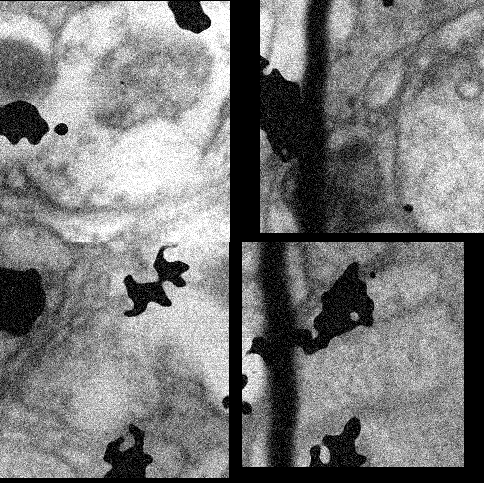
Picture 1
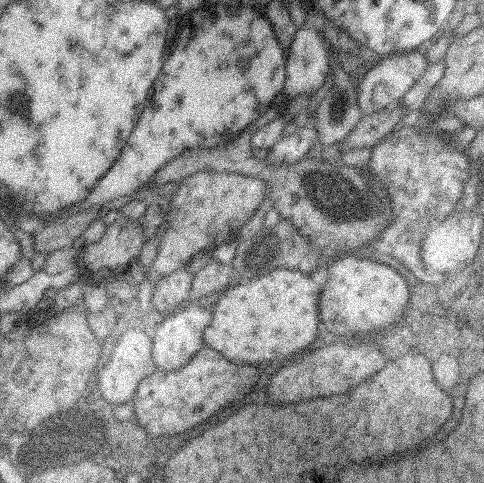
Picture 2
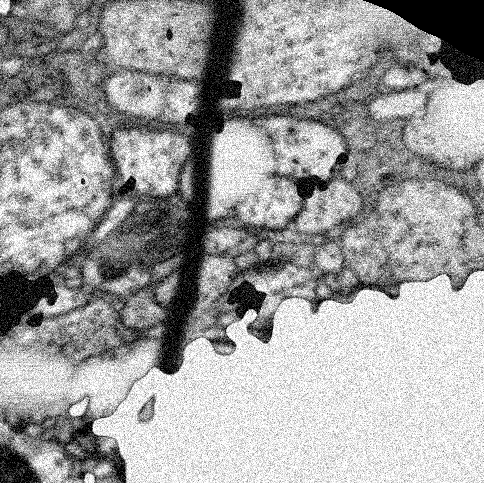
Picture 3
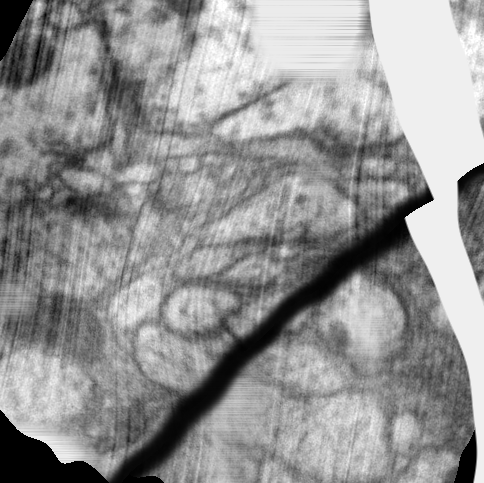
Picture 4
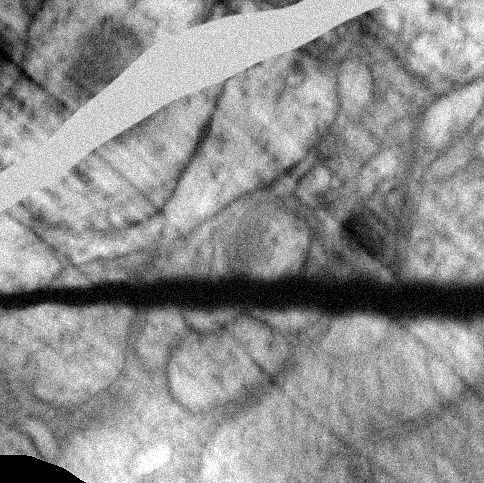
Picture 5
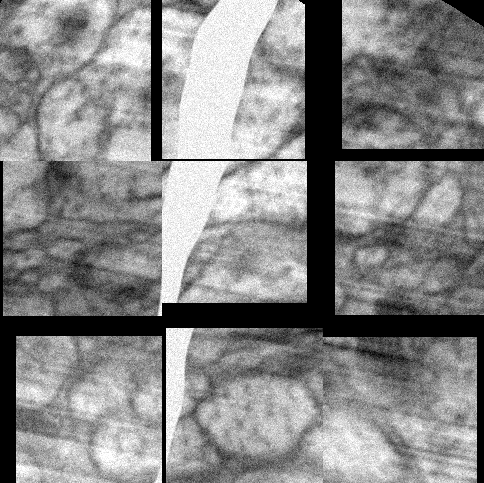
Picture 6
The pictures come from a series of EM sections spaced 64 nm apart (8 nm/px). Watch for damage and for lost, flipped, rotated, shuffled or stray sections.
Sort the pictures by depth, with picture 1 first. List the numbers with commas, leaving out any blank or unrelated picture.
1, 3, 5, 6, 2, 4

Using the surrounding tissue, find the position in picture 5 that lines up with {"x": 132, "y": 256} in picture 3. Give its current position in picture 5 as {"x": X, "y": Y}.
{"x": 350, "y": 243}

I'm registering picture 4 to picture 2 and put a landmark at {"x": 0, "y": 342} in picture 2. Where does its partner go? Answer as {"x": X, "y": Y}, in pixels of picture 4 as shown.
{"x": 48, "y": 207}

